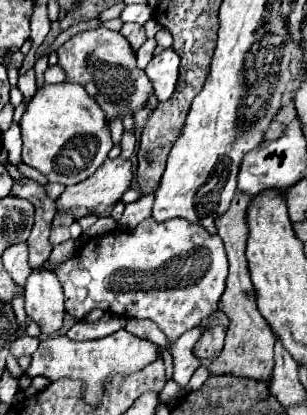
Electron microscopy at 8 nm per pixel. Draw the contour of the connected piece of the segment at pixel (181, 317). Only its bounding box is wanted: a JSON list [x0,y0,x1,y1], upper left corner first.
[41,218,227,340]

